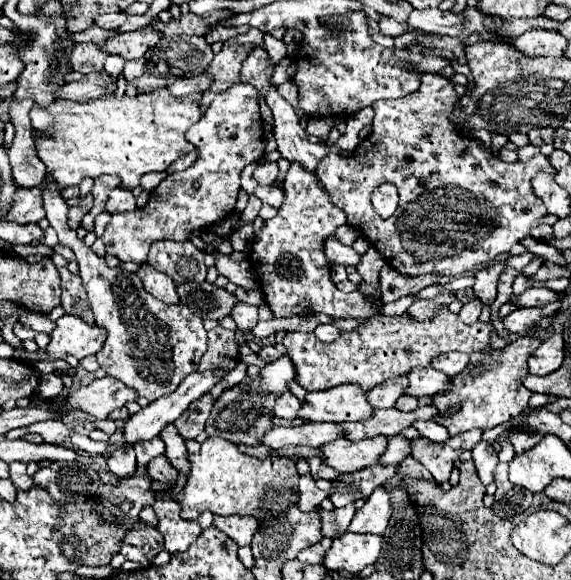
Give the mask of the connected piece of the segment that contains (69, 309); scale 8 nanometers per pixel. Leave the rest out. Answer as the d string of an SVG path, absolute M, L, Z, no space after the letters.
M54 253L52 255L52 261L54 265L58 267L58 273L62 277L62 307L66 309L66 313L70 315L80 315L82 319L86 319L88 323L94 323L94 317L92 317L92 311L88 307L88 299L86 299L86 291L82 287L82 281L78 275L72 275L68 271L68 261Z

